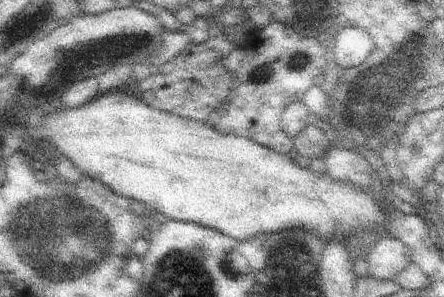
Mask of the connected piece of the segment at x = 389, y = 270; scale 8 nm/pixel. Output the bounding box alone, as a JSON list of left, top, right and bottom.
[368,235,410,281]

